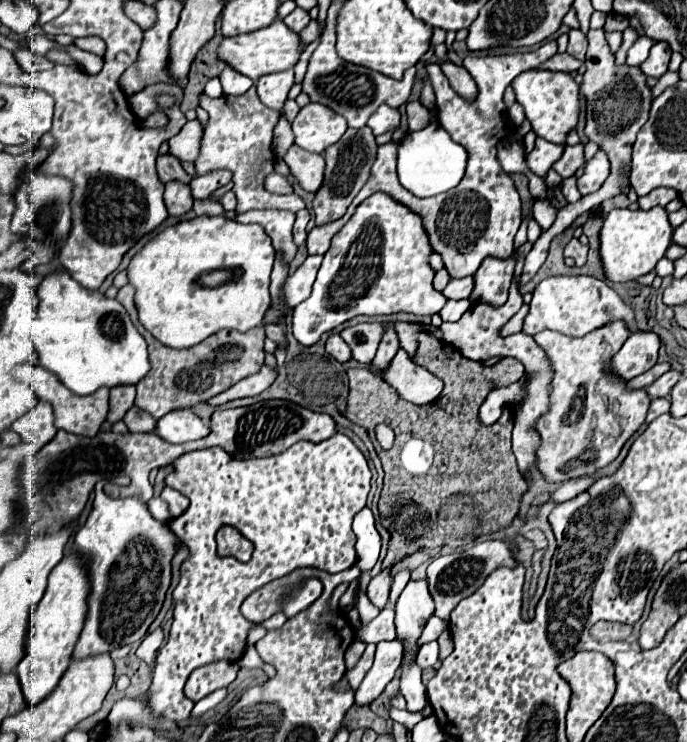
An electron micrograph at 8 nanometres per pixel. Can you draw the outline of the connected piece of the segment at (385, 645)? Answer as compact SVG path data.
M383 640L377 644L375 664L367 672L361 686L355 690L357 704L371 704L385 690L385 686L393 680L395 670L401 664L401 656L403 646L399 640Z

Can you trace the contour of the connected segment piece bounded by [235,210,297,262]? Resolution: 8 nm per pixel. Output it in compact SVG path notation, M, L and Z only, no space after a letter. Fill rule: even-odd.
M251 210L251 212L239 214L235 220L261 224L265 228L265 232L271 236L275 250L281 250L287 256L289 262L294 259L297 246L293 244L293 238L291 238L291 228L293 228L293 220L295 220L295 214L293 212L281 210Z

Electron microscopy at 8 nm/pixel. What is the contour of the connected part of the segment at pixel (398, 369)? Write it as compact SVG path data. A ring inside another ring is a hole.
M401 348L387 364L387 368L377 370L371 364L371 372L389 382L403 400L413 404L433 402L443 390L443 382L437 376L429 374L429 370L425 370L423 366L417 366Z

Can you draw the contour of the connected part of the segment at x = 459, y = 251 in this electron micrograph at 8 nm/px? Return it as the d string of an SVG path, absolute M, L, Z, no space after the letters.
M549 40L541 48L531 50L531 52L513 52L513 54L485 54L485 56L467 56L463 60L465 68L473 76L473 80L479 86L479 96L477 102L467 102L463 100L447 82L441 66L437 62L427 64L427 80L431 82L435 96L437 96L437 118L439 124L449 132L449 136L465 144L469 150L469 164L463 180L457 184L457 188L449 190L447 194L439 194L433 198L413 198L409 190L405 190L397 182L397 146L399 142L387 142L379 146L377 160L373 164L371 176L361 188L361 192L355 196L351 206L347 208L345 216L339 218L339 222L329 222L329 226L315 226L309 234L309 254L325 254L329 248L331 236L351 218L355 212L355 206L361 204L367 196L373 192L387 192L393 196L397 202L405 204L413 212L421 214L425 218L425 230L429 234L431 246L435 252L443 256L445 268L451 278L465 278L477 272L479 264L483 262L485 256L497 256L497 258L507 258L513 252L513 238L519 230L521 224L521 200L519 192L507 172L497 162L497 142L514 133L514 126L511 124L507 108L503 104L503 92L511 84L511 80L521 74L523 70L535 68L549 60L553 54L557 54L557 42Z

